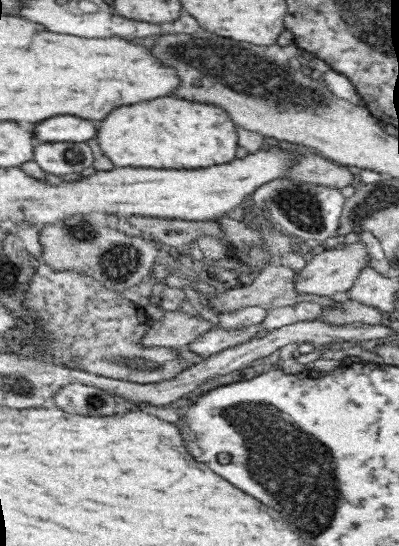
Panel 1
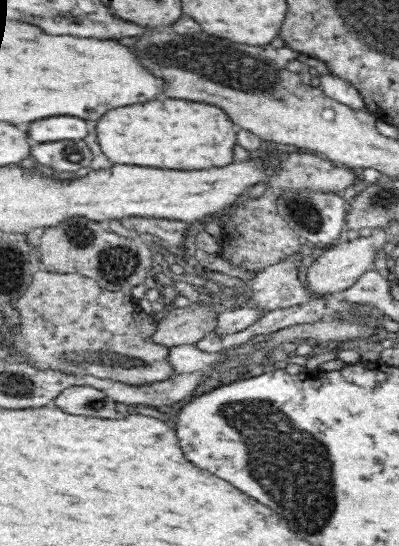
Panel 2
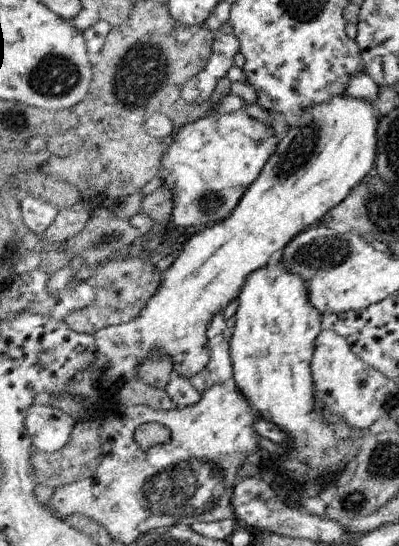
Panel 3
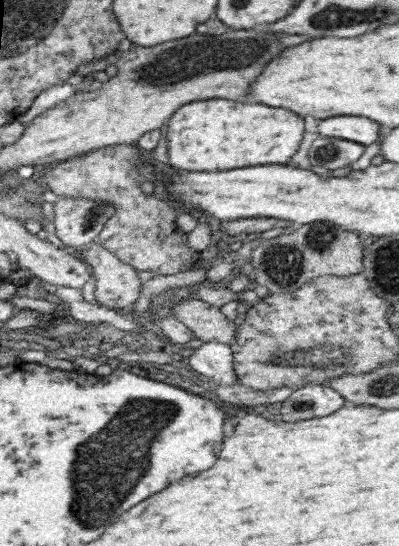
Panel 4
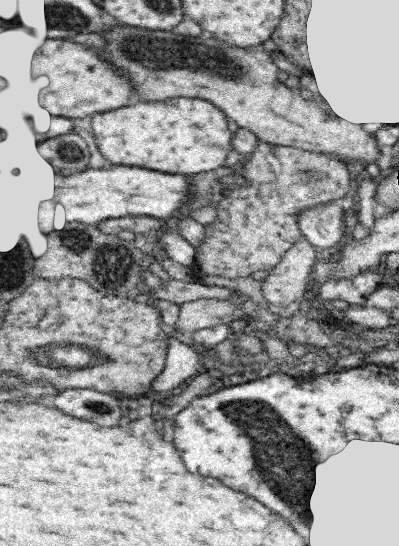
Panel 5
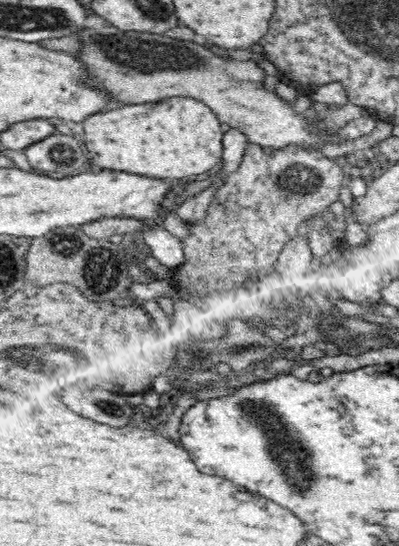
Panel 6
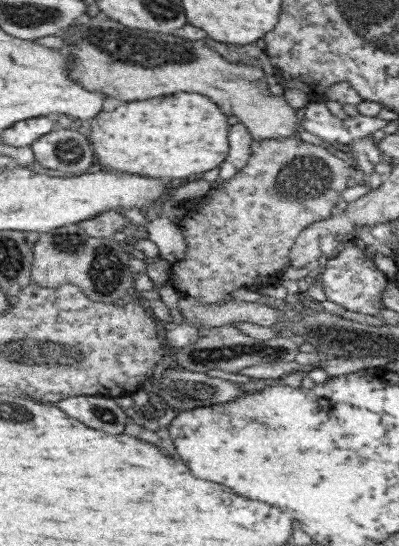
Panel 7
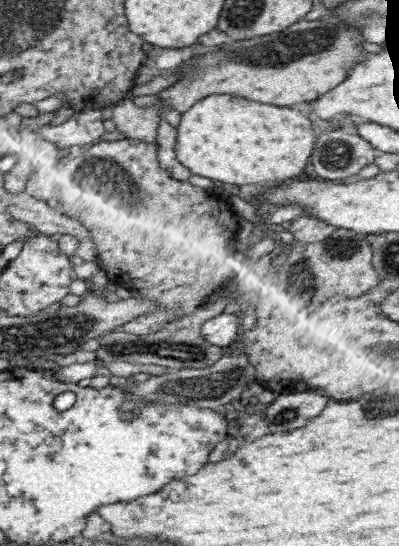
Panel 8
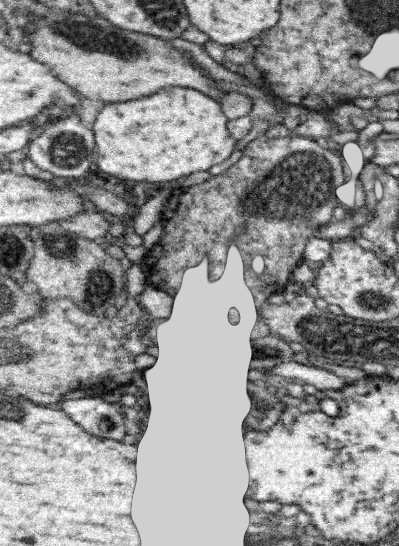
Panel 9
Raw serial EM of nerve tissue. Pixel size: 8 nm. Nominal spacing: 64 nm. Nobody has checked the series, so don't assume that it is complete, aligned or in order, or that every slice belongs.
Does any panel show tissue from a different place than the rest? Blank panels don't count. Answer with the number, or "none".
3

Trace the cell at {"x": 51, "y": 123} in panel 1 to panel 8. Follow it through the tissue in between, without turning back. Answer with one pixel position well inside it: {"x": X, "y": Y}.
{"x": 383, "y": 140}

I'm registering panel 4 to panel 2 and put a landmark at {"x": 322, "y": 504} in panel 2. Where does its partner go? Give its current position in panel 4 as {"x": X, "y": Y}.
{"x": 76, "y": 504}

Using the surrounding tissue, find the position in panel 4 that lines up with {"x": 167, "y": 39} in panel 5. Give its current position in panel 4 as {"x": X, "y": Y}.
{"x": 231, "y": 39}

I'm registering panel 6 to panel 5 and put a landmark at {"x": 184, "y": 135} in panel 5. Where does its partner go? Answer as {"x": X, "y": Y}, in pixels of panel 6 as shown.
{"x": 176, "y": 138}

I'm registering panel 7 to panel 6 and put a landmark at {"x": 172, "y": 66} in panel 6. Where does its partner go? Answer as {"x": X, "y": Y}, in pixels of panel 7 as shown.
{"x": 180, "y": 63}

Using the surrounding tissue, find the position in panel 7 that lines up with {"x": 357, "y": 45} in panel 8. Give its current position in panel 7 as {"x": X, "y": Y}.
{"x": 47, "y": 41}

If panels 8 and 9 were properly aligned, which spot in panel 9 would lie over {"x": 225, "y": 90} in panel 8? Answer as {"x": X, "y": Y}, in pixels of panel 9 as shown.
{"x": 179, "y": 86}

